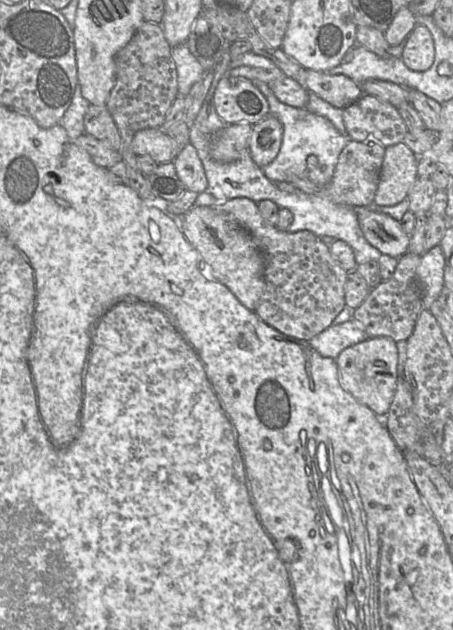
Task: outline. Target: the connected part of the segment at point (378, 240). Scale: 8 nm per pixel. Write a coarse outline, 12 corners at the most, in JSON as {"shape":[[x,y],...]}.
{"shape":[[356,212],[365,239],[399,258],[410,236],[400,221],[380,212]]}

